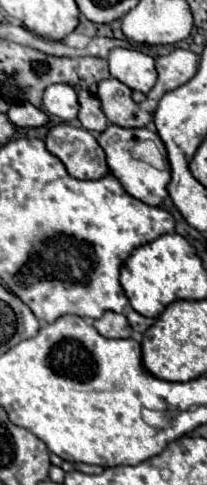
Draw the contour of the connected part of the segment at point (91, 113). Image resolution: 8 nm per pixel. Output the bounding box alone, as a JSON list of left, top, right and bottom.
[78,91,108,133]

